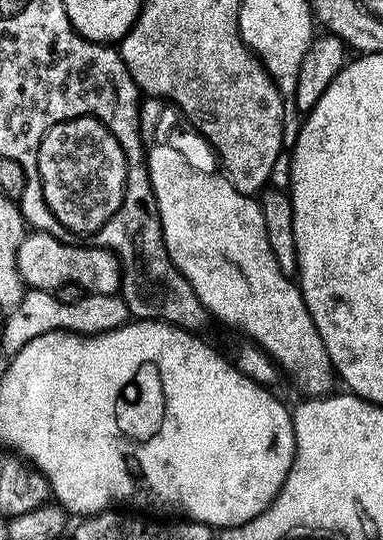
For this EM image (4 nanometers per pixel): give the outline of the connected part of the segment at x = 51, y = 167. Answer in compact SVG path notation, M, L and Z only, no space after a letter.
M77 117L53 125L40 142L37 167L52 215L74 235L91 236L122 206L126 154L118 138L97 118Z

